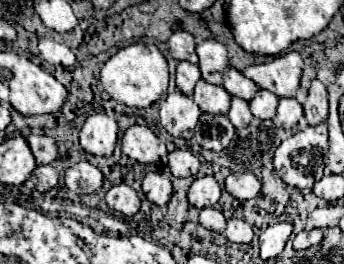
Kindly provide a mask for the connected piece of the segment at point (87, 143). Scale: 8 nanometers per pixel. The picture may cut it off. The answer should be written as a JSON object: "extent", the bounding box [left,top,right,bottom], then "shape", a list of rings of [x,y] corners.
{"extent":[80,113,118,155],"shape":[[[92,113],[80,131],[80,145],[92,155],[112,155],[118,139],[118,123],[106,113]]]}

